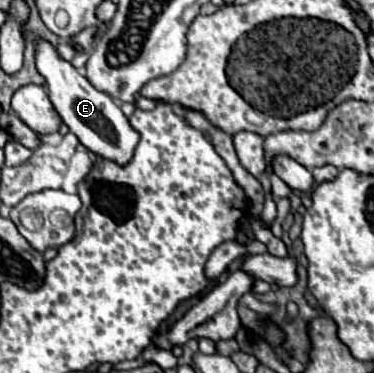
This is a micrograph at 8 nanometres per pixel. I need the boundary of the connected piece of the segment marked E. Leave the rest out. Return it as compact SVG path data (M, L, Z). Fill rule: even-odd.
M39 38L35 44L35 68L45 78L47 94L63 118L63 122L69 126L69 130L79 138L79 142L95 152L97 156L103 156L107 160L113 160L117 164L127 164L131 160L131 154L139 142L139 134L131 128L127 116L121 112L117 102L109 98L109 94L97 90L81 70L77 70L71 62L63 60L57 52L57 48L49 42Z

